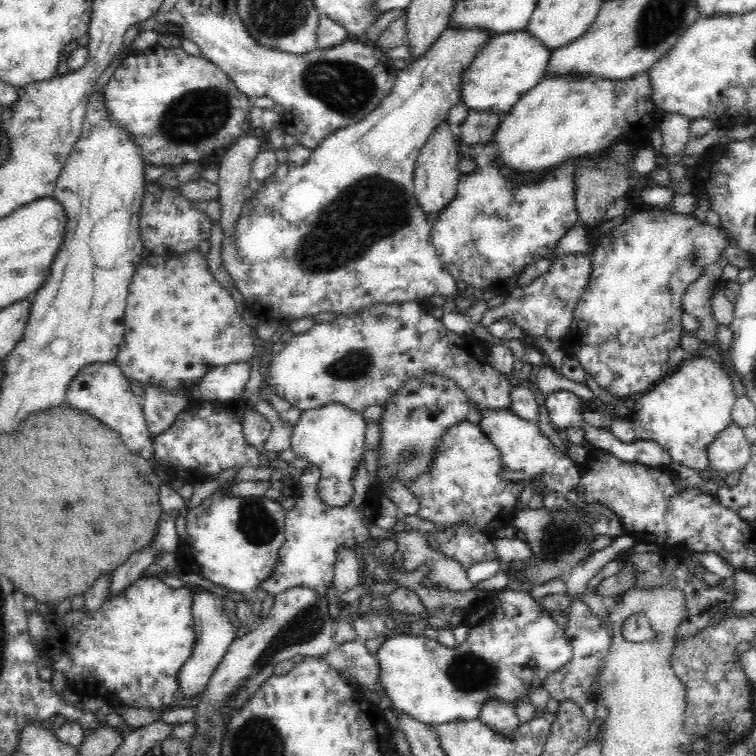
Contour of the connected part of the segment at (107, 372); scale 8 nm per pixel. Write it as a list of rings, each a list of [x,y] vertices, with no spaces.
[[[96,361],[84,365],[70,381],[66,402],[70,407],[82,409],[119,433],[128,450],[138,454],[148,446],[149,432],[143,413],[142,399],[134,396],[130,382],[115,361]]]

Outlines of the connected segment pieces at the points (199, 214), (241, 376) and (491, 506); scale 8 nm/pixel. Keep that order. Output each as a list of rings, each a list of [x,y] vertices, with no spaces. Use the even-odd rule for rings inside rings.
[[[156,181],[145,186],[139,217],[140,238],[144,246],[156,256],[184,256],[197,250],[202,240],[210,237],[213,221],[201,210],[198,201],[177,196],[172,188],[156,185]]]
[[[236,361],[206,372],[202,382],[192,388],[191,397],[204,401],[238,400],[246,392],[246,384],[252,374],[252,362]]]
[[[462,421],[443,430],[427,471],[408,479],[406,488],[419,500],[419,516],[428,522],[445,526],[467,526],[470,530],[484,532],[491,536],[499,529],[510,525],[518,508],[518,498],[523,490],[521,484],[506,484],[497,475],[500,455],[488,440],[481,426],[471,421]]]

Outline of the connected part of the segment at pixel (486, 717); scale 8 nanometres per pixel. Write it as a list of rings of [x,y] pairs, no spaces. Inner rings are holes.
[[[489,701],[482,708],[478,719],[492,732],[502,736],[514,736],[520,728],[520,721],[515,710],[510,705],[498,703],[498,701]]]

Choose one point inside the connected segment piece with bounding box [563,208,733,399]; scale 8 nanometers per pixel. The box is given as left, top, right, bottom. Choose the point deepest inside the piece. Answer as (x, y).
(627, 323)

